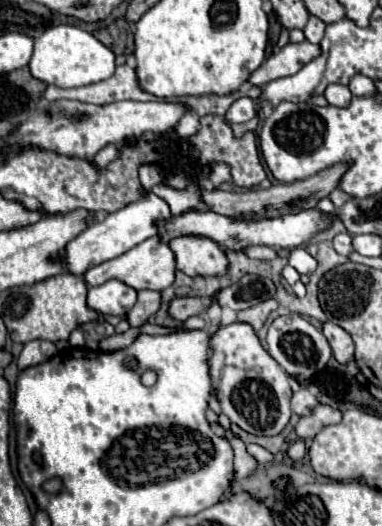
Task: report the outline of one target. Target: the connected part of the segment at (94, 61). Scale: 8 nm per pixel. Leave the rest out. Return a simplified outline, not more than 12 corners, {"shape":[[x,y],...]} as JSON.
{"shape":[[49,26],[32,78],[58,88],[108,80],[114,52],[90,32]]}

